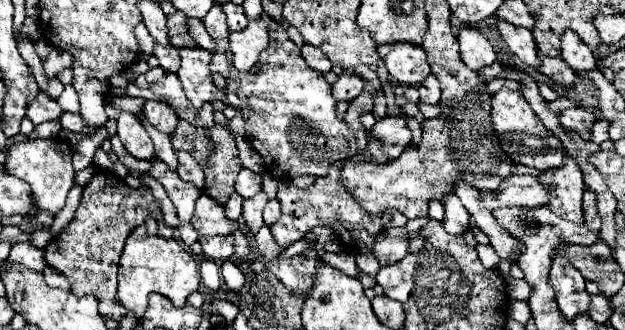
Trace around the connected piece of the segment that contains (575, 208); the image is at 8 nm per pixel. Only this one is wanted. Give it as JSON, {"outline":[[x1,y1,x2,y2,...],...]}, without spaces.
{"outline":[[564,153,564,163,558,169,542,171,536,179,550,191,548,207,554,215,558,215,566,221,578,223,578,225,584,223,584,217,582,217,582,195,584,195,582,171,568,153]]}

